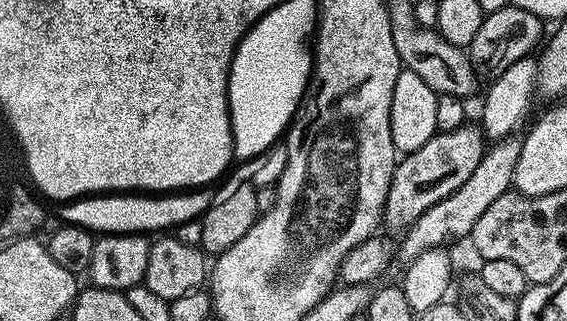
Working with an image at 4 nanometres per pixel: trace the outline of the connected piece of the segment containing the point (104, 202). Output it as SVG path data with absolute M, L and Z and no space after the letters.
M184 189L179 193L156 193L151 197L141 197L136 193L97 193L91 197L81 197L79 199L74 199L71 201L64 201L59 204L60 211L58 211L59 218L63 220L65 224L74 226L74 227L87 227L89 231L93 233L111 233L114 235L130 235L133 233L149 233L148 231L160 231L156 233L164 233L164 231L169 227L169 229L175 229L180 226L181 223L185 223L186 221L190 221L191 219L199 219L201 215L203 215L204 210L210 205L210 201L212 200L212 195L204 189Z

